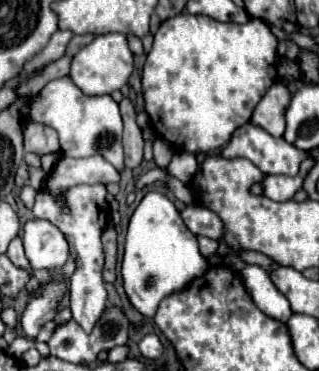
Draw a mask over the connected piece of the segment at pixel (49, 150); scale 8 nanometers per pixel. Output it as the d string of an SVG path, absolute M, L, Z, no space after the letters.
M27 124L23 130L25 136L25 152L35 152L39 156L43 154L55 154L59 156L59 140L57 132L43 124Z

